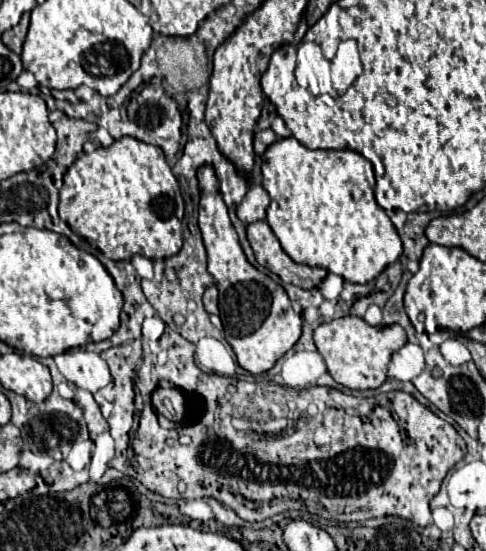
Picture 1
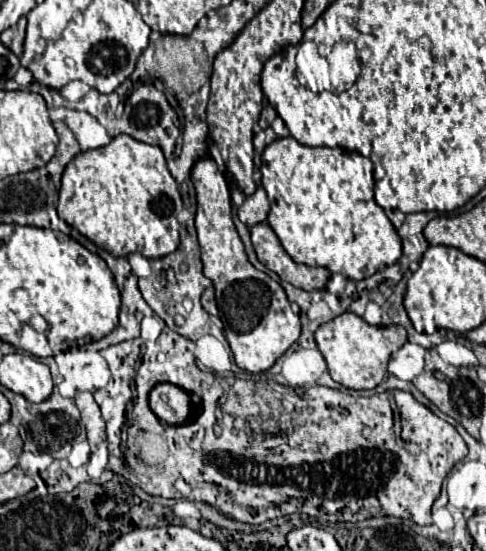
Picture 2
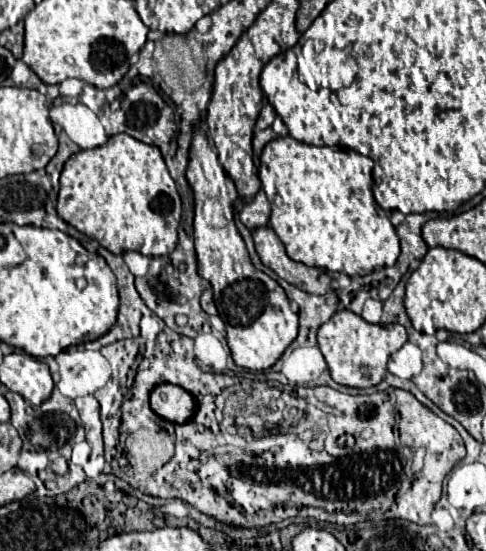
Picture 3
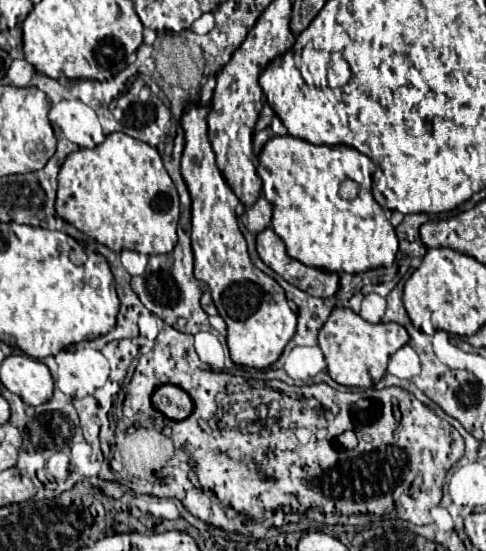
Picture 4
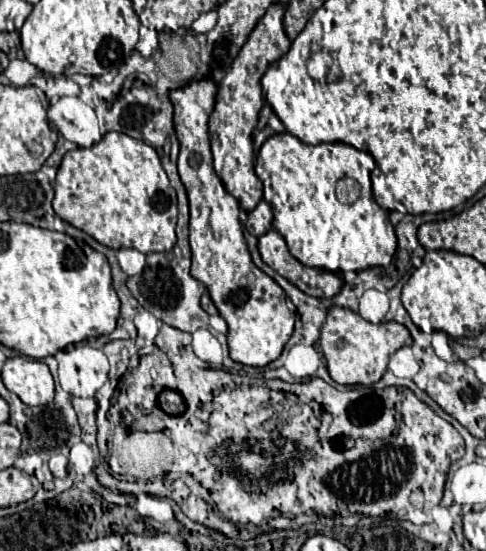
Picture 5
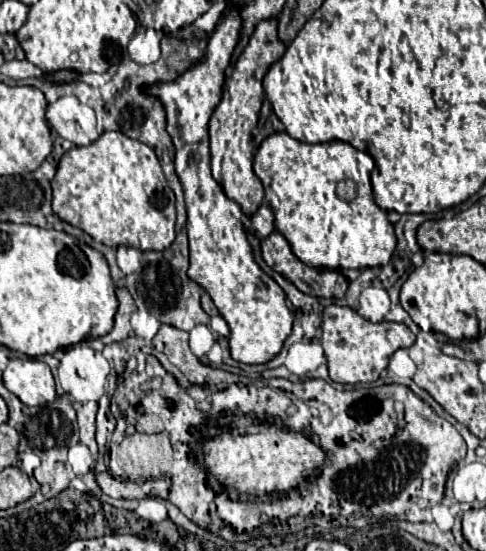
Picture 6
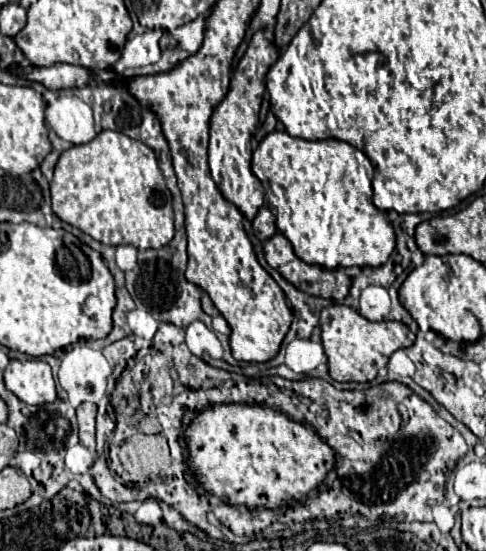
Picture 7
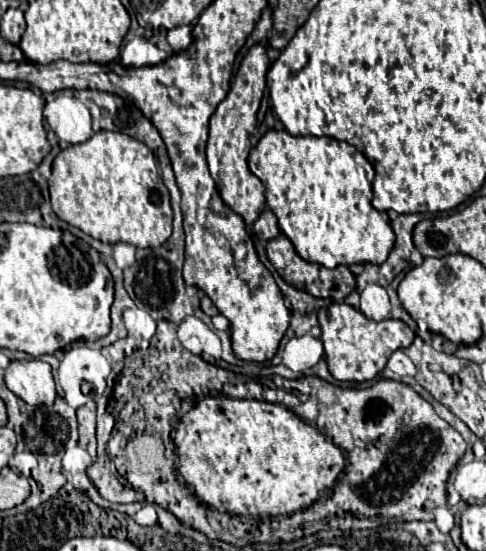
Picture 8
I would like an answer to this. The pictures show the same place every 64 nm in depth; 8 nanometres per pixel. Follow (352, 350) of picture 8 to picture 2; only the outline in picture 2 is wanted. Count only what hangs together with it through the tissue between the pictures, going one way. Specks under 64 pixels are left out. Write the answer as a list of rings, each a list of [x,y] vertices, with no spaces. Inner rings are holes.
[[[344,312],[316,330],[316,344],[328,364],[330,376],[338,384],[354,390],[376,388],[386,378],[386,366],[392,352],[402,348],[404,342],[406,330],[402,326],[370,326],[352,312]]]

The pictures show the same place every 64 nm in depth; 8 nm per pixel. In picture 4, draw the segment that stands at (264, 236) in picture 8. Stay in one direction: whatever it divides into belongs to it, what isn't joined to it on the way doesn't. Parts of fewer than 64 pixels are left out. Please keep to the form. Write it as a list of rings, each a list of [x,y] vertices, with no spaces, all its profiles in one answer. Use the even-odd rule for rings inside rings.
[[[262,194],[256,200],[256,204],[250,206],[250,208],[246,208],[242,212],[242,216],[240,216],[242,224],[246,226],[246,230],[250,234],[258,234],[264,228],[268,228],[270,226],[270,218],[272,218],[272,206],[270,206],[270,202]]]

